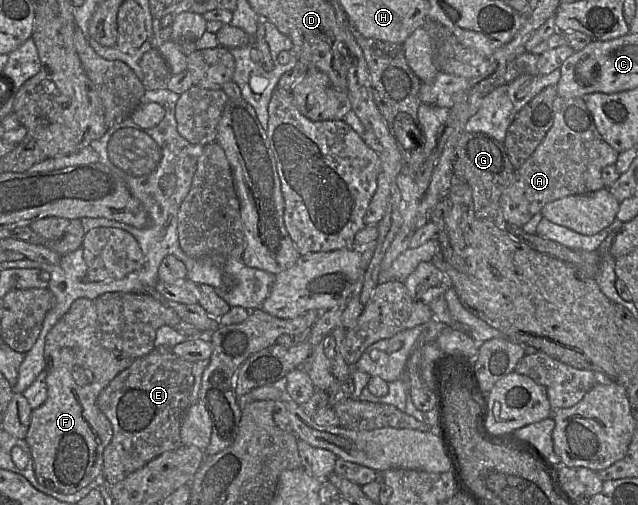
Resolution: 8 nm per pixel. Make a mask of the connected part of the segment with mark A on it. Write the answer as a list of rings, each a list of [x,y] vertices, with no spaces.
[[[557,96],[553,101],[554,121],[542,142],[530,157],[515,169],[514,177],[500,199],[501,215],[508,224],[522,227],[542,208],[554,200],[577,194],[589,194],[605,188],[602,179],[604,167],[616,164],[619,152],[612,148],[596,128],[593,116],[582,97]]]

